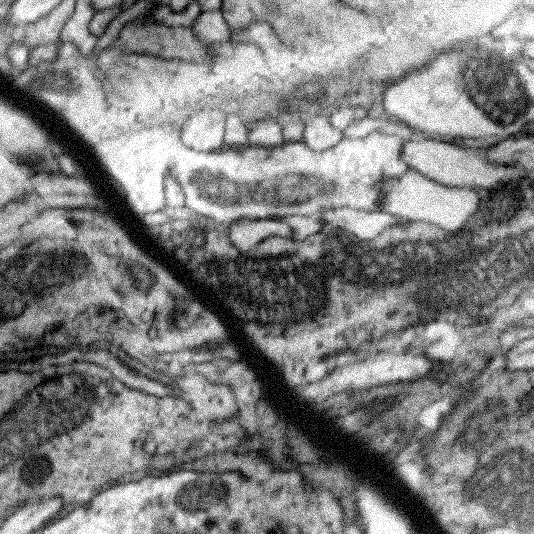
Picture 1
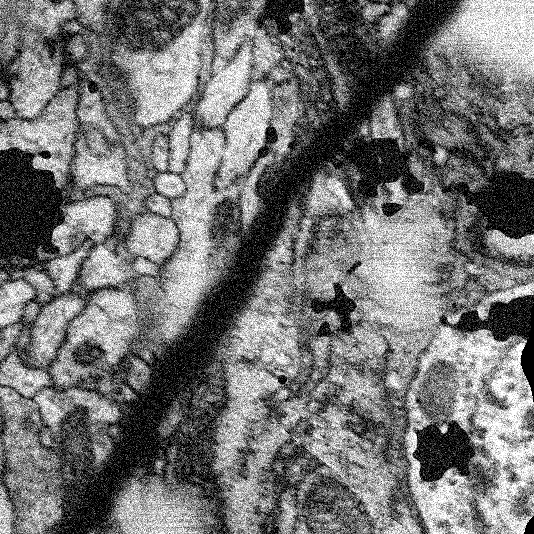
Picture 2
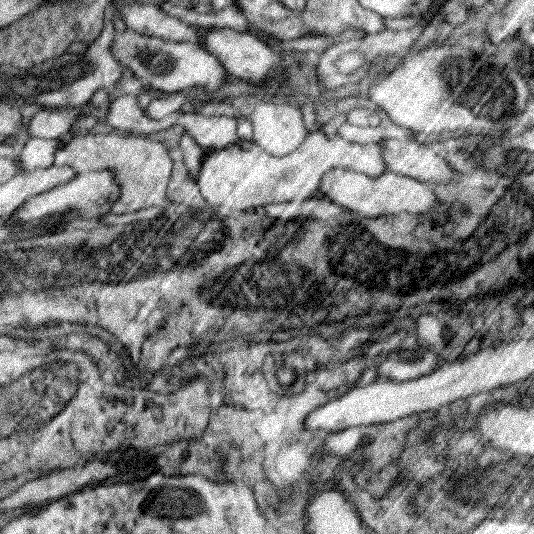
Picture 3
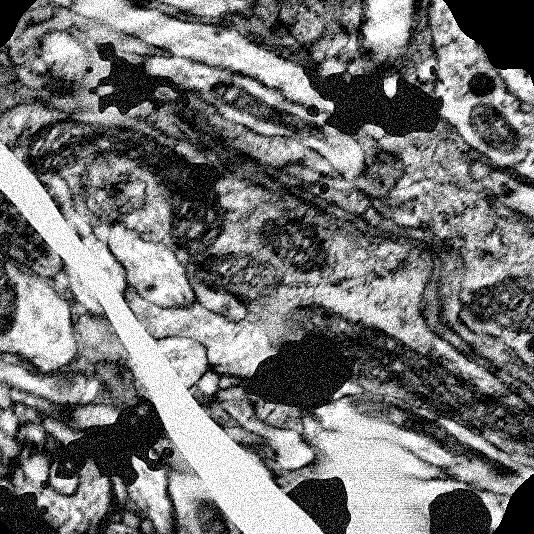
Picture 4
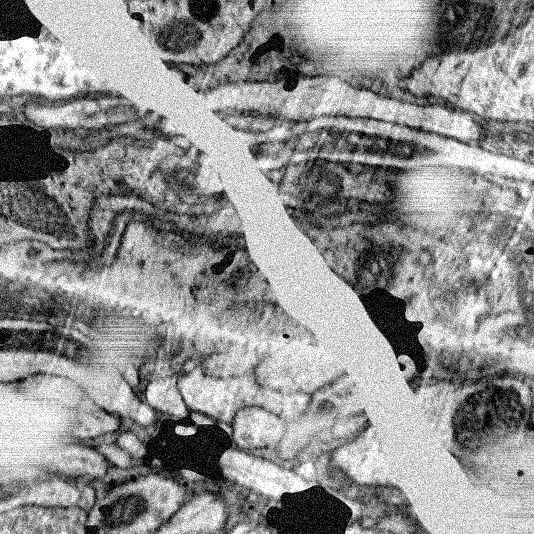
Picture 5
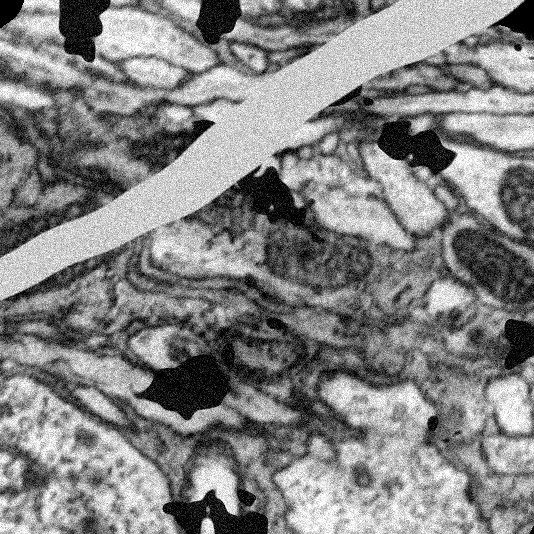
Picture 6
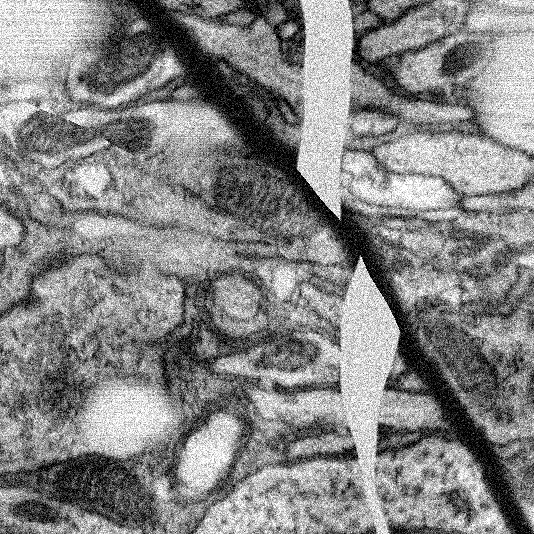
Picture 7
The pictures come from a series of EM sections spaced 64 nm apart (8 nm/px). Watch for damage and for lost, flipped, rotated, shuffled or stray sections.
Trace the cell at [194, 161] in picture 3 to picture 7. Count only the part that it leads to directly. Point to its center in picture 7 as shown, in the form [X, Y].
[371, 122]

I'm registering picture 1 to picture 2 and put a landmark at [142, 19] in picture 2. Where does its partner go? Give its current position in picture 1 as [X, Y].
[476, 66]

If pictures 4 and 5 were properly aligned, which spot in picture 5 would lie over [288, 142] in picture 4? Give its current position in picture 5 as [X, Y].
[348, 161]

